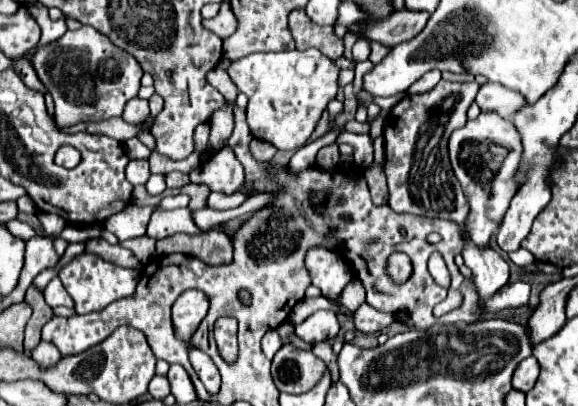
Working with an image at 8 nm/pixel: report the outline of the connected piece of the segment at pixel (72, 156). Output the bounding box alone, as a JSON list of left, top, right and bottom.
[56,146,80,168]

